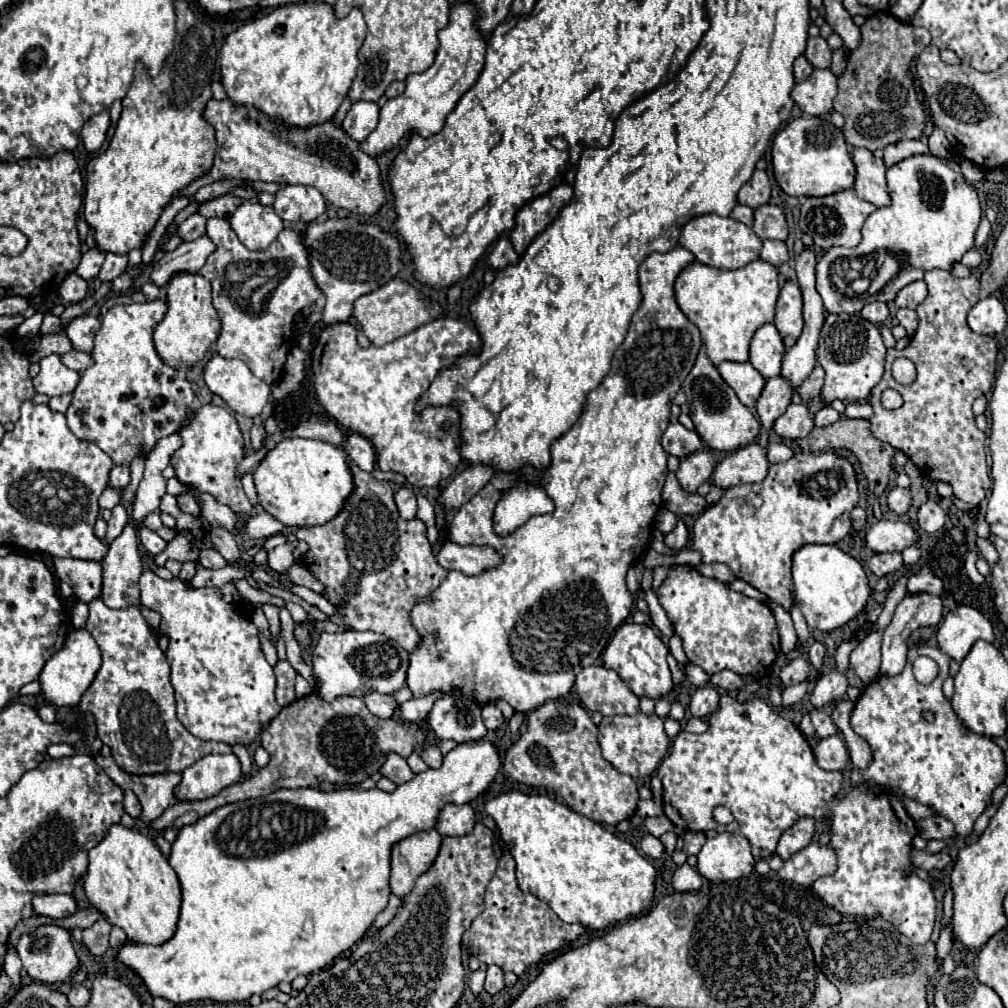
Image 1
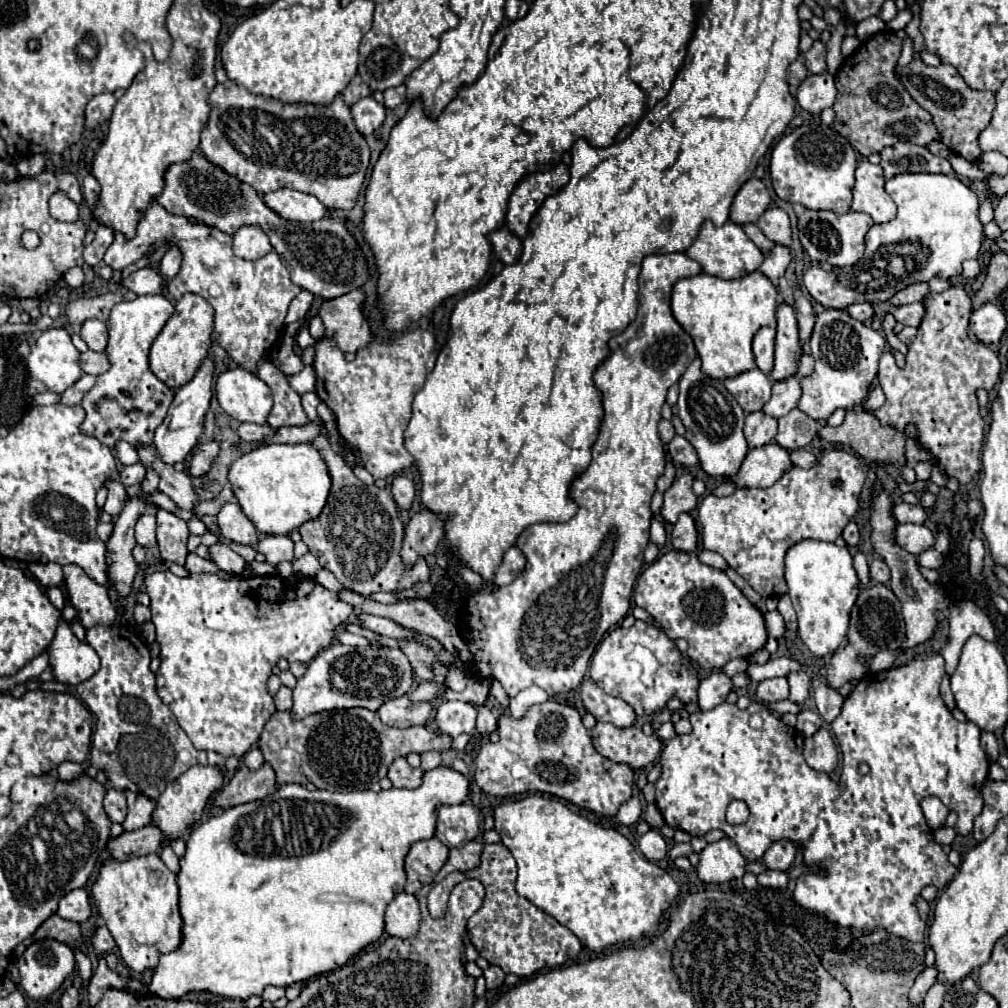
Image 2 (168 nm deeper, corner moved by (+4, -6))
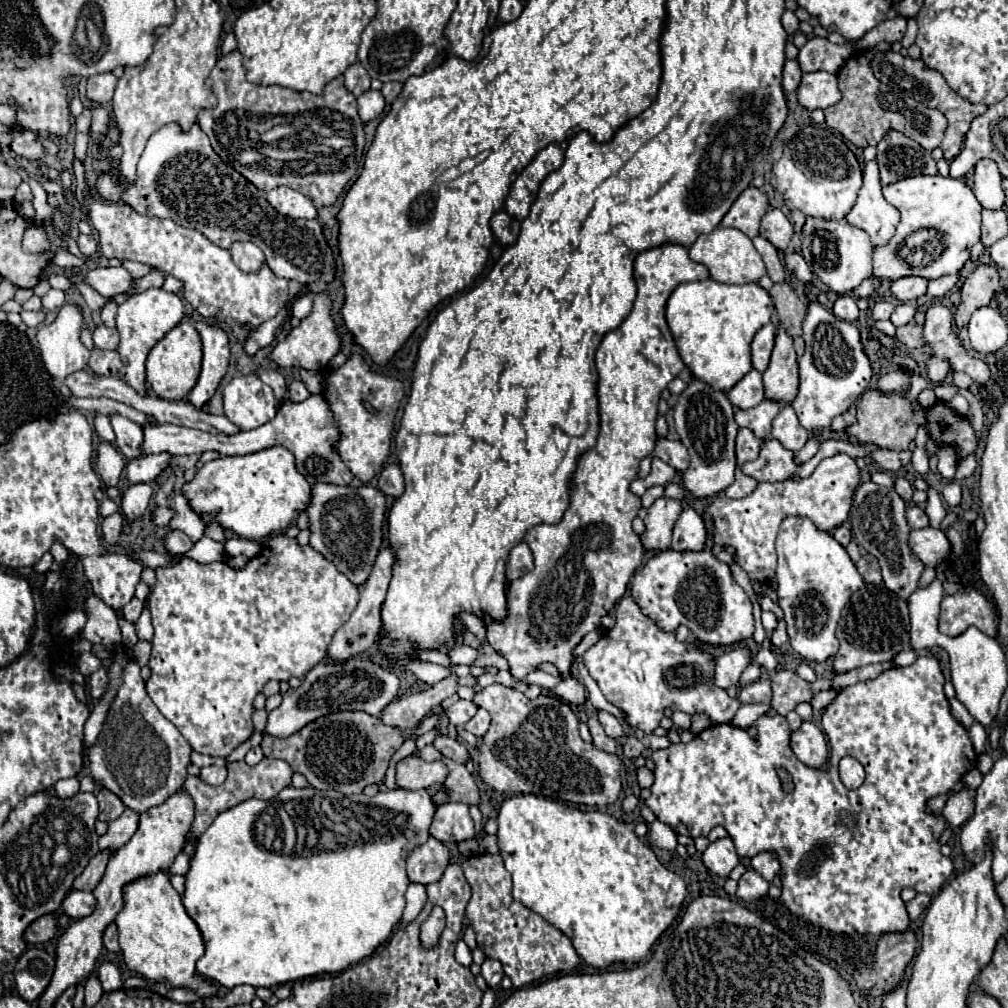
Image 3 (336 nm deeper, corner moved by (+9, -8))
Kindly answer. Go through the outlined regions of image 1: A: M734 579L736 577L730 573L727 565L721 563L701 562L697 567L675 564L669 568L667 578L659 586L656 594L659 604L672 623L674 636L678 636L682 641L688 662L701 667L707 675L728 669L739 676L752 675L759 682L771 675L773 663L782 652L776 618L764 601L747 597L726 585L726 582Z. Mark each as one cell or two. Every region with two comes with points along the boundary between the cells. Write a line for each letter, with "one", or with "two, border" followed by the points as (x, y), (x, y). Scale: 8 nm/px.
A: two, border (695, 567), (699, 573), (725, 582)

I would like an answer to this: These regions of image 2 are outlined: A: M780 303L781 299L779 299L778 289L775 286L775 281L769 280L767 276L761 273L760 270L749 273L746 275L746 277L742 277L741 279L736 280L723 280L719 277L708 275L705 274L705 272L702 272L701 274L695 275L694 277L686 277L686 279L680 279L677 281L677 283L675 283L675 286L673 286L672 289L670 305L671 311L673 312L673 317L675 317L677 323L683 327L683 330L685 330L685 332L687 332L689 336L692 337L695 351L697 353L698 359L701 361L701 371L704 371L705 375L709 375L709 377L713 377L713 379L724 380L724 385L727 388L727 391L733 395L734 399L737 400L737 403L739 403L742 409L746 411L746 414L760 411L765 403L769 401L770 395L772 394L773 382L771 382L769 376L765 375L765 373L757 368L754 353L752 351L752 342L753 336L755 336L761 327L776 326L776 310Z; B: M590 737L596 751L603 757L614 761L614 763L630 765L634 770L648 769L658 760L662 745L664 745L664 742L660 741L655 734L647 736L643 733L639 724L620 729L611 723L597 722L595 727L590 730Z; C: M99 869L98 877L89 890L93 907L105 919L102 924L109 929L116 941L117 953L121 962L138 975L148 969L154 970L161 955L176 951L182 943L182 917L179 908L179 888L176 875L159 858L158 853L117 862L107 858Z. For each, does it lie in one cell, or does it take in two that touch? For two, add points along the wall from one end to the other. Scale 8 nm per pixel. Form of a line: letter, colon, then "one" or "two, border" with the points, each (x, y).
A: two, border (756, 368), (751, 368), (735, 376), (723, 379)
B: one
C: one

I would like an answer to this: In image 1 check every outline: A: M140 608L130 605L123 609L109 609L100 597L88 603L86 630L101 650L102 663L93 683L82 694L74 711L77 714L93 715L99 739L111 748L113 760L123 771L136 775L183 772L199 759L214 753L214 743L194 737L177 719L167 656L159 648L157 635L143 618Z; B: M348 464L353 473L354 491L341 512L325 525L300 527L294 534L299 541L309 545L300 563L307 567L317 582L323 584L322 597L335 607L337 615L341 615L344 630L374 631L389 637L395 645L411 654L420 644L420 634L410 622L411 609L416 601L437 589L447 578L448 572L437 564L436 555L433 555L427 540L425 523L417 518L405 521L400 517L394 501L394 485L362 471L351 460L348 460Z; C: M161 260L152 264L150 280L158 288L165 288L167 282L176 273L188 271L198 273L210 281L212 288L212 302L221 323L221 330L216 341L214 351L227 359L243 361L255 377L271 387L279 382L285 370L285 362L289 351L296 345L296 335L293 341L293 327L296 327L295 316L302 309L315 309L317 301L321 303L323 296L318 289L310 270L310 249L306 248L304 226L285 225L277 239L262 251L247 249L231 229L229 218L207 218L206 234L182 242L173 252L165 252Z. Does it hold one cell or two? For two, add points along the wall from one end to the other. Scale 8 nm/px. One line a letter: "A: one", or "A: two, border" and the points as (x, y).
A: one
B: one
C: two, border (206, 233), (216, 247), (198, 269), (199, 271)

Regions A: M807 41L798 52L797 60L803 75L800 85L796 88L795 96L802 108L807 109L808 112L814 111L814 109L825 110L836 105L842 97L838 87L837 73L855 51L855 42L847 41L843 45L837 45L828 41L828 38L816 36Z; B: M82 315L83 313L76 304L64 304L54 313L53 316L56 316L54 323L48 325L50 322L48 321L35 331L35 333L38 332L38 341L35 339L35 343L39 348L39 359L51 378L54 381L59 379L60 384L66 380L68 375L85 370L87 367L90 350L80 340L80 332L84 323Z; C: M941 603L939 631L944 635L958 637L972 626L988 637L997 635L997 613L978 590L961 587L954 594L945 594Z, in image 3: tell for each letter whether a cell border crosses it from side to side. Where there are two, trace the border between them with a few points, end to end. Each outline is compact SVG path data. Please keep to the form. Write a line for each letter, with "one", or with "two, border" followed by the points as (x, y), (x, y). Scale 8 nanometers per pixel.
A: two, border (803, 73), (824, 70), (836, 74)
B: one
C: one

